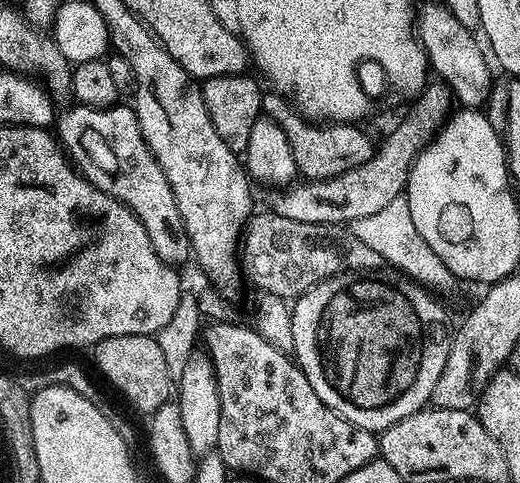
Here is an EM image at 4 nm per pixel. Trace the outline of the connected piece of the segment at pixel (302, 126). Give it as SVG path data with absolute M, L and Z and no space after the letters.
M277 94L263 95L261 111L285 130L290 157L294 160L297 175L307 180L327 180L330 176L344 174L368 162L371 152L376 147L375 141L370 141L353 123L311 122L297 115Z

